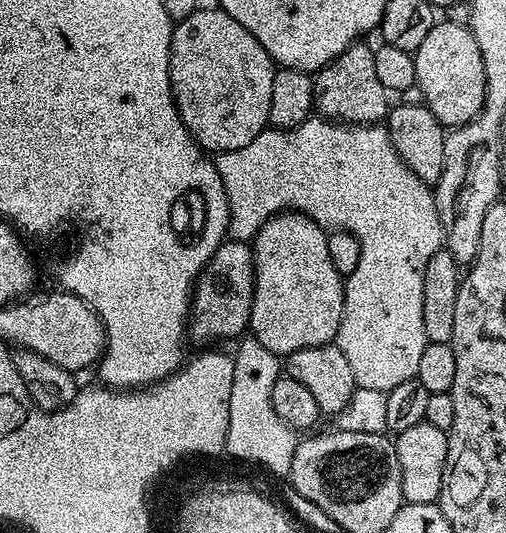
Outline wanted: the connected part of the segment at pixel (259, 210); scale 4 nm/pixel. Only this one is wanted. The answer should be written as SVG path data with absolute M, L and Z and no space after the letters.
M311 114L294 128L266 127L264 132L251 138L251 142L247 142L247 146L243 146L239 150L216 153L215 163L221 175L223 190L227 190L227 202L229 203L227 232L232 239L252 241L259 229L278 212L313 210L309 208L325 208L323 224L326 229L344 230L357 237L361 247L359 260L354 272L349 274L345 280L345 305L343 306L343 318L339 322L337 331L336 346L339 350L343 350L343 358L347 358L347 362L351 366L351 374L355 374L358 388L379 390L387 394L395 386L399 386L399 382L414 379L419 370L419 358L423 355L427 343L423 330L423 274L427 270L427 262L431 262L431 254L442 251L445 231L441 228L440 215L437 213L435 196L430 185L423 183L399 158L395 146L391 146L388 127L381 124L342 124L327 120L320 114Z

